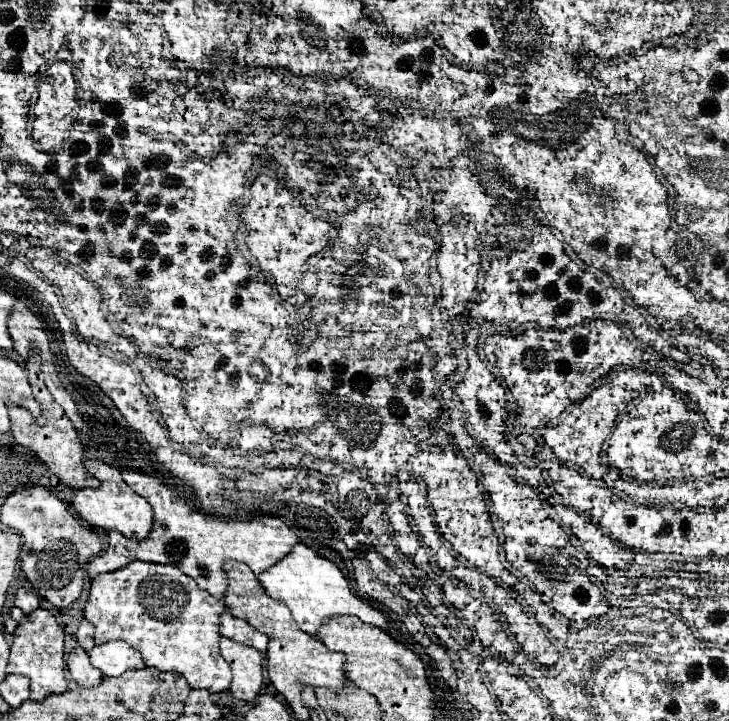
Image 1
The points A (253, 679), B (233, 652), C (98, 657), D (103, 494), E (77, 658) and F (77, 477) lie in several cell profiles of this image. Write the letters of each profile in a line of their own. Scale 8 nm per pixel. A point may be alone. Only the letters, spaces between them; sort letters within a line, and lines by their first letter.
A B
C
D
E
F

